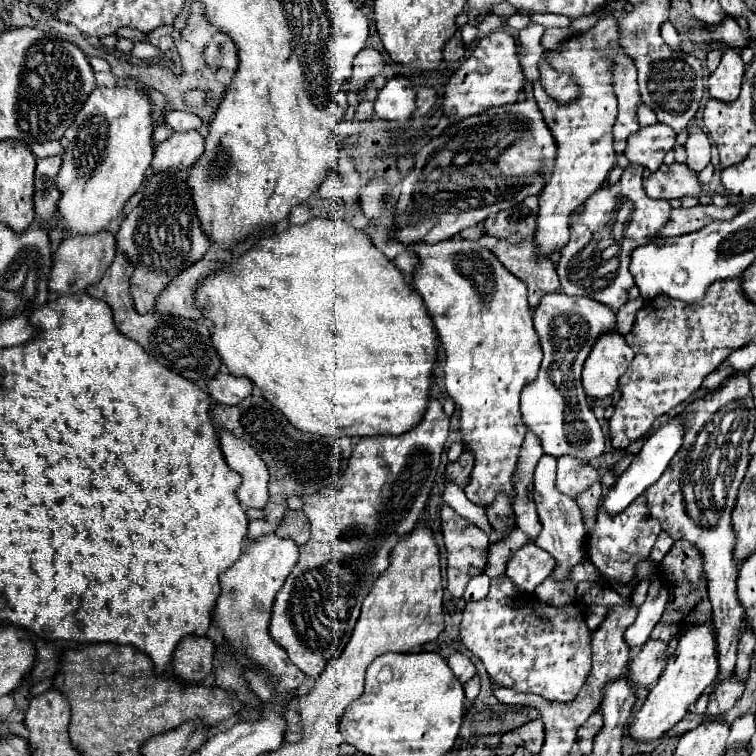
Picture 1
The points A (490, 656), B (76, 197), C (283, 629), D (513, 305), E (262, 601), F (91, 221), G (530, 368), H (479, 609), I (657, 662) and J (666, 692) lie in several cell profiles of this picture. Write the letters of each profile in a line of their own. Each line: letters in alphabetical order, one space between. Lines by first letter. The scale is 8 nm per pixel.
A H
B F
C
D G
E
I
J

